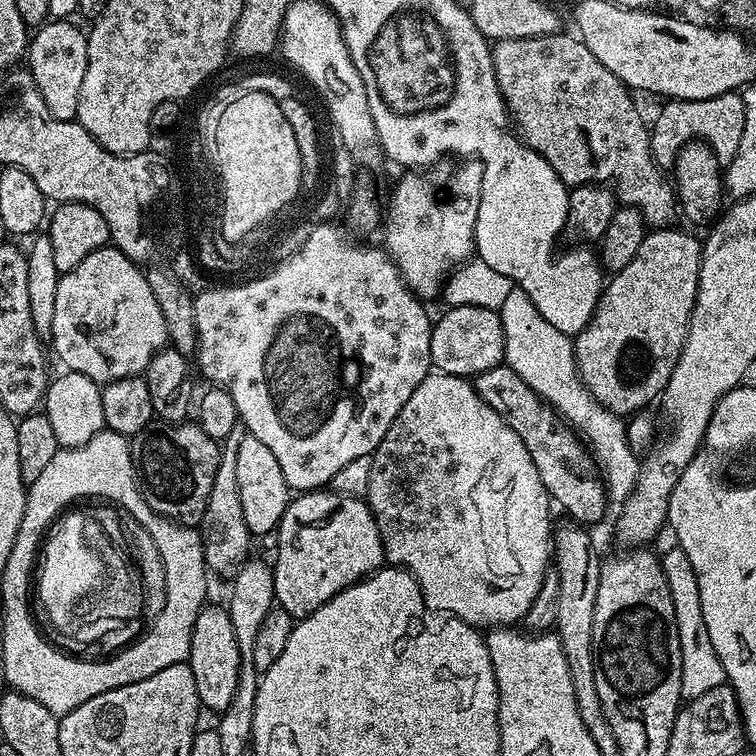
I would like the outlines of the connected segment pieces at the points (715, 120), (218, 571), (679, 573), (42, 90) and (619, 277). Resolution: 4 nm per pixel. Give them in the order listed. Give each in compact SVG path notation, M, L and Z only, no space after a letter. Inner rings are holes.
M739 91L718 94L717 97L704 98L701 101L686 101L669 99L656 116L656 121L650 124L650 150L654 162L659 168L671 169L676 162L676 155L682 150L685 144L692 141L703 141L711 148L721 165L727 166L738 154L738 146L742 142L742 130L746 126L746 106L744 105L743 95Z
M238 418L234 428L222 442L218 470L214 474L214 486L210 486L210 498L206 502L204 517L198 525L204 565L213 577L235 577L240 567L250 559L248 547L254 543L254 537L246 526L246 518L242 518L242 500L238 498L238 446L248 435L247 426Z
M672 546L668 553L660 556L660 565L666 574L666 586L670 586L670 598L674 602L674 622L678 622L678 646L682 650L680 694L685 701L689 701L725 683L724 667L706 631L706 621L702 618L702 594L698 594L698 578L694 578L694 566L690 566L690 558L686 558L679 546Z
M68 18L49 19L31 33L26 49L26 67L38 86L38 94L42 94L46 110L59 120L76 119L78 94L82 91L82 78L86 75L88 38L85 29L72 22Z
M676 227L657 228L645 235L642 246L638 246L638 254L634 254L629 264L622 266L622 270L605 283L592 321L584 331L577 332L574 337L576 365L582 382L599 404L621 418L631 417L647 409L644 407L663 393L670 382L670 374L674 374L678 354L682 354L682 346L686 342L698 294L702 244L690 233Z

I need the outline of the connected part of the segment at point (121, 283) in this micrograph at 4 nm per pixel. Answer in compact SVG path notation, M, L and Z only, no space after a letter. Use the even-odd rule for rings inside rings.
M114 246L99 248L94 254L90 254L90 258L85 258L79 266L74 266L74 270L63 273L58 282L58 299L54 302L54 326L52 327L52 339L50 348L56 351L56 356L65 365L63 366L69 372L77 372L78 374L86 374L86 378L96 381L97 384L103 386L121 380L127 376L139 376L147 369L149 362L152 361L154 353L159 352L161 348L169 343L168 327L166 326L166 318L162 318L162 310L158 306L158 302L154 299L154 290L150 290L150 282L146 275L145 269L141 267L135 260L131 260L126 254L122 254Z

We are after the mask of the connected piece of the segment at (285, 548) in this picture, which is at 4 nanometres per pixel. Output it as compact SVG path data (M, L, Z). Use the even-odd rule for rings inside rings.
M313 490L301 492L289 499L288 508L282 514L280 526L274 533L276 539L276 560L272 564L274 578L274 600L279 607L292 616L293 621L305 620L318 606L330 602L334 594L354 586L365 576L371 576L385 567L384 547L378 534L378 526L374 522L374 514L367 503L356 496L343 496L332 490Z

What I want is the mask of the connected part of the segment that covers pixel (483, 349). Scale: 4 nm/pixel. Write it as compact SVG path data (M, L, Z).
M448 306L445 312L435 317L430 334L430 358L435 371L451 376L474 378L494 366L504 363L504 338L500 313L497 309L486 306Z

